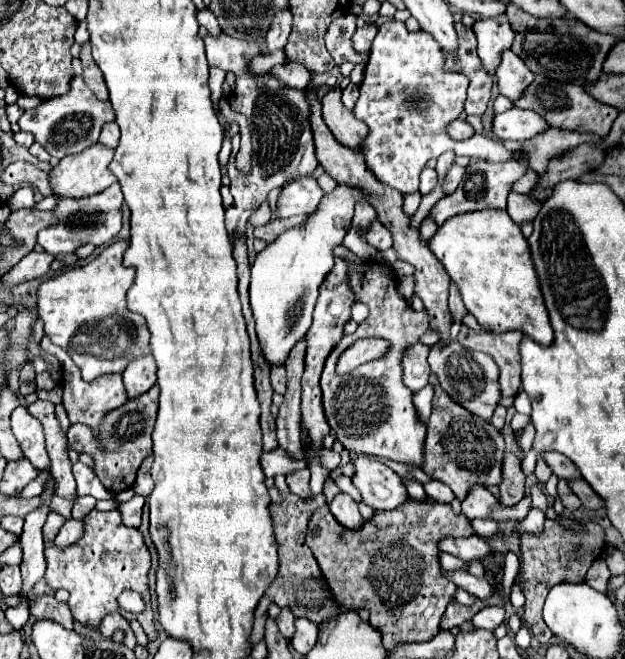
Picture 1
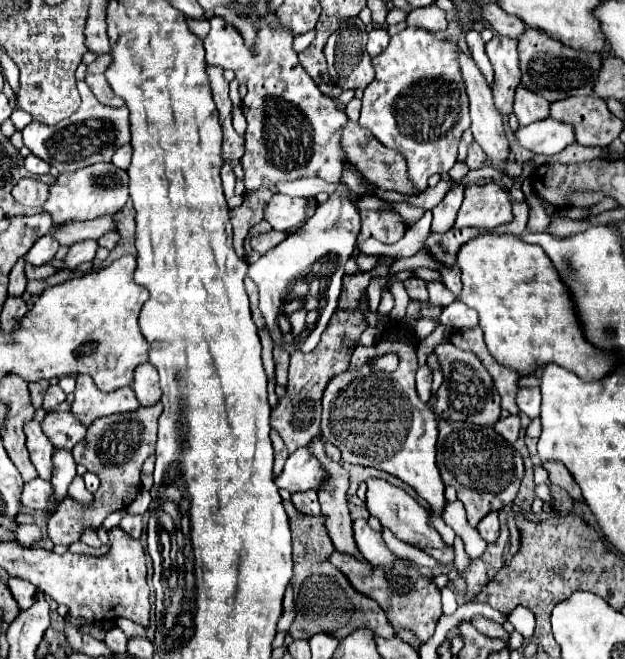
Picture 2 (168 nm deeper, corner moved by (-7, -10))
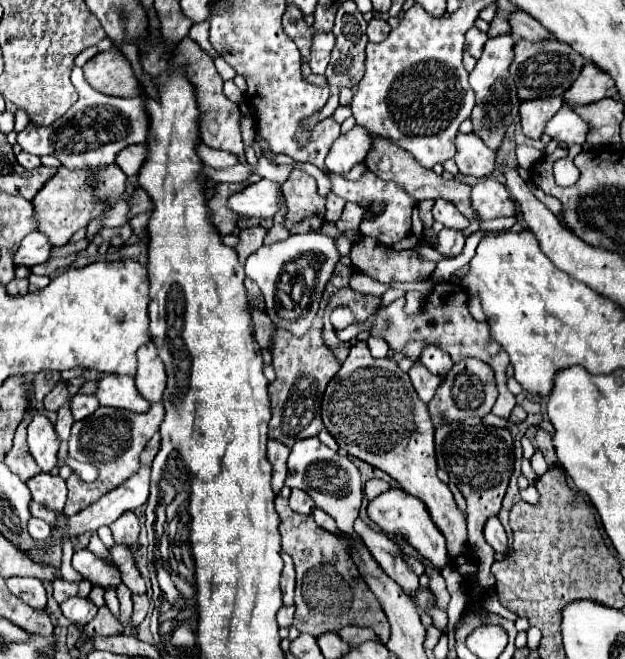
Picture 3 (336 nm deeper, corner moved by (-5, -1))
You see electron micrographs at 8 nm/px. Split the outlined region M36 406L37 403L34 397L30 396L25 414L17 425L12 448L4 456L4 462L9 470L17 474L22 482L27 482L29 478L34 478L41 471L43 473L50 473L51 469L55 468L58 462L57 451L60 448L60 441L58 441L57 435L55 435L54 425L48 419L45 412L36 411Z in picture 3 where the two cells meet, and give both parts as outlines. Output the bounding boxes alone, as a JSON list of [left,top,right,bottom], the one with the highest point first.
[[4,396,41,482],[28,411,60,473]]

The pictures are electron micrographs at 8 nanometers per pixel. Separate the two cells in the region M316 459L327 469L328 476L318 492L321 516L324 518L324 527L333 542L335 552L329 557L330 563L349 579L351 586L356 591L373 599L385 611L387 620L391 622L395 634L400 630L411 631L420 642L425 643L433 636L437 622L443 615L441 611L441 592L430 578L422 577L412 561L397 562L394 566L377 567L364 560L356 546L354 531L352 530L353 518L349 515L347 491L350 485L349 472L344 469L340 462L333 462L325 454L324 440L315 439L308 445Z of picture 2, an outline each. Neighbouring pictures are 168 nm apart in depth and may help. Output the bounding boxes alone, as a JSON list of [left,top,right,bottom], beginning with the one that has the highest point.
[[308,438,364,561],[329,550,443,643]]

